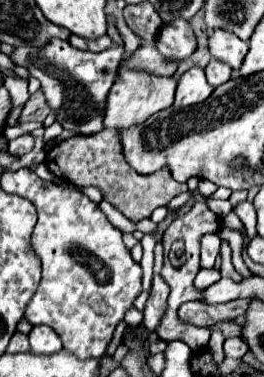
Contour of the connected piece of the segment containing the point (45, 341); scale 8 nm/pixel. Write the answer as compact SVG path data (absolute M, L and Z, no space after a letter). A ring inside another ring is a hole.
M35 325L29 333L29 341L31 341L33 353L49 355L49 353L57 353L57 349L61 349L61 339L47 325Z

